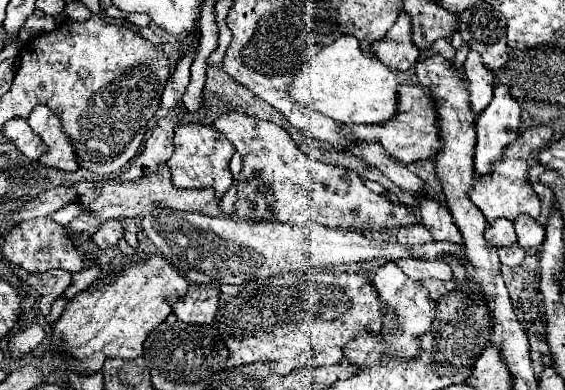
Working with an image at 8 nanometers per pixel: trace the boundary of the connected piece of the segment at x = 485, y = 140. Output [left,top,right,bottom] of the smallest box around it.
[475,84,521,174]

